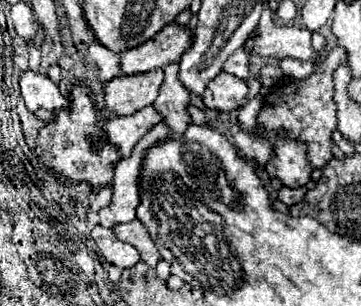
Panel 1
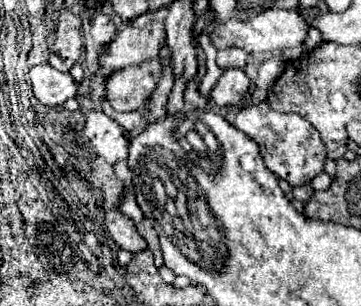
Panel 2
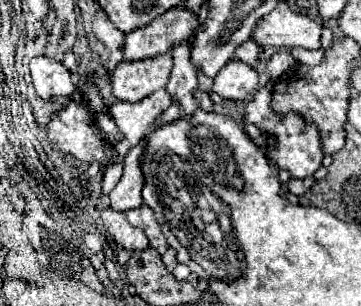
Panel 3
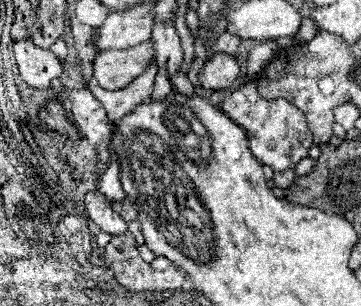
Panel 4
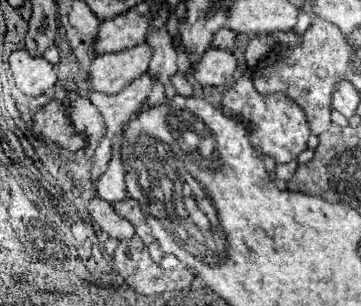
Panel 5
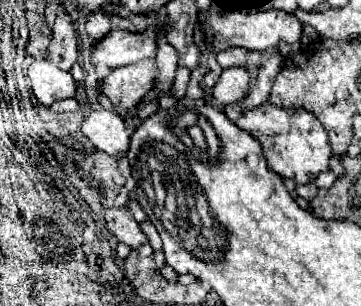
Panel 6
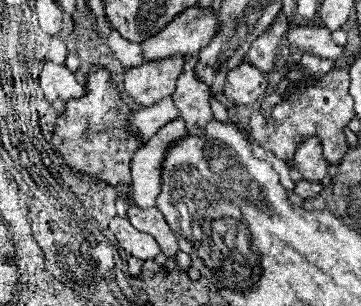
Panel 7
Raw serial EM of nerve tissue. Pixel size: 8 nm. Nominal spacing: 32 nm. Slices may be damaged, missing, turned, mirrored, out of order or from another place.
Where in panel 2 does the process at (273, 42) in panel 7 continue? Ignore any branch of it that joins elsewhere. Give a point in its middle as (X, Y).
(229, 58)

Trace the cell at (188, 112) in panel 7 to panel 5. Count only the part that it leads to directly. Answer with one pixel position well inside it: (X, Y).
(164, 64)

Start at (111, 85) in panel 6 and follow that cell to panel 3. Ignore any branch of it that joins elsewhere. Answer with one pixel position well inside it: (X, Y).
(131, 81)

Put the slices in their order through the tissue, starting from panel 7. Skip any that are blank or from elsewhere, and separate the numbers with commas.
7, 1, 3, 5, 4, 2, 6

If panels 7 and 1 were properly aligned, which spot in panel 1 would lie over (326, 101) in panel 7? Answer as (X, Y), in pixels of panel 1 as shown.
(307, 108)

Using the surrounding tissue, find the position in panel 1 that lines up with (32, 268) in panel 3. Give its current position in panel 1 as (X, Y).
(24, 286)

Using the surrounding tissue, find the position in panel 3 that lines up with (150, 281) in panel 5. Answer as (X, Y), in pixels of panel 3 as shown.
(161, 292)

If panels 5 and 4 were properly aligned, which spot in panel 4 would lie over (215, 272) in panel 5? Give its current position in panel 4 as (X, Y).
(205, 275)

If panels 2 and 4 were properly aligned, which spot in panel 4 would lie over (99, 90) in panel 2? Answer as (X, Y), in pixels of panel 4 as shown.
(84, 70)

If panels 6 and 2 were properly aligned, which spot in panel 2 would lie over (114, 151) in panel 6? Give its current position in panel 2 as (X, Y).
(113, 156)

